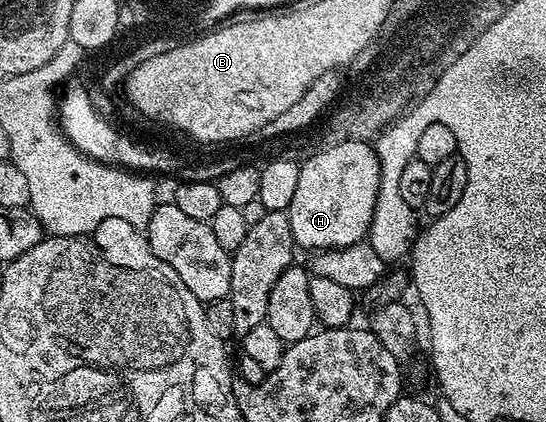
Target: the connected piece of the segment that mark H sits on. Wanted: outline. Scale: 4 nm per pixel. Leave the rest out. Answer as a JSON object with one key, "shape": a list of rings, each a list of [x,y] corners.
{"shape":[[[345,145],[300,162],[299,184],[287,210],[294,246],[308,251],[342,249],[366,240],[379,195],[377,161],[365,145]]]}

